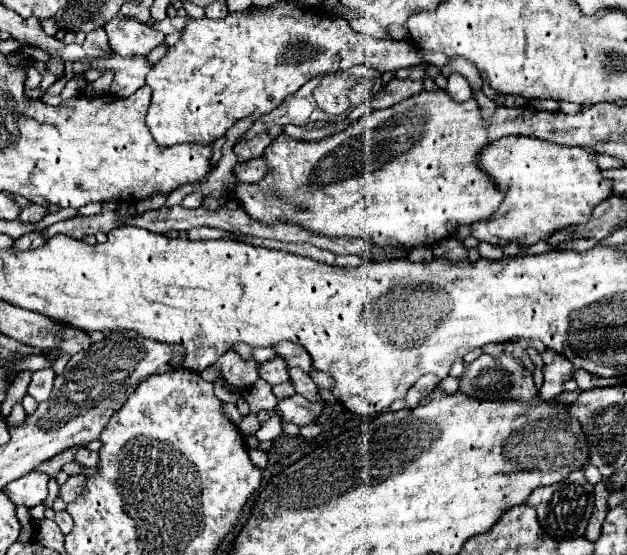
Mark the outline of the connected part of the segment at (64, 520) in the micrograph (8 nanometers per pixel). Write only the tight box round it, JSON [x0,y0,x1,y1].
[54,511,74,535]

